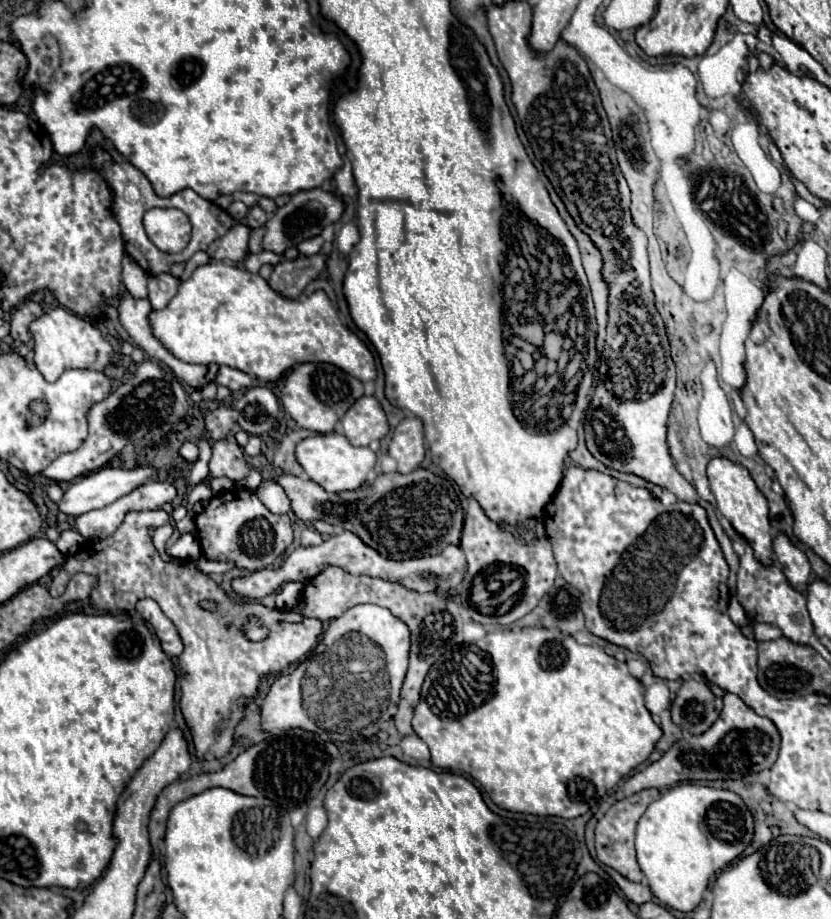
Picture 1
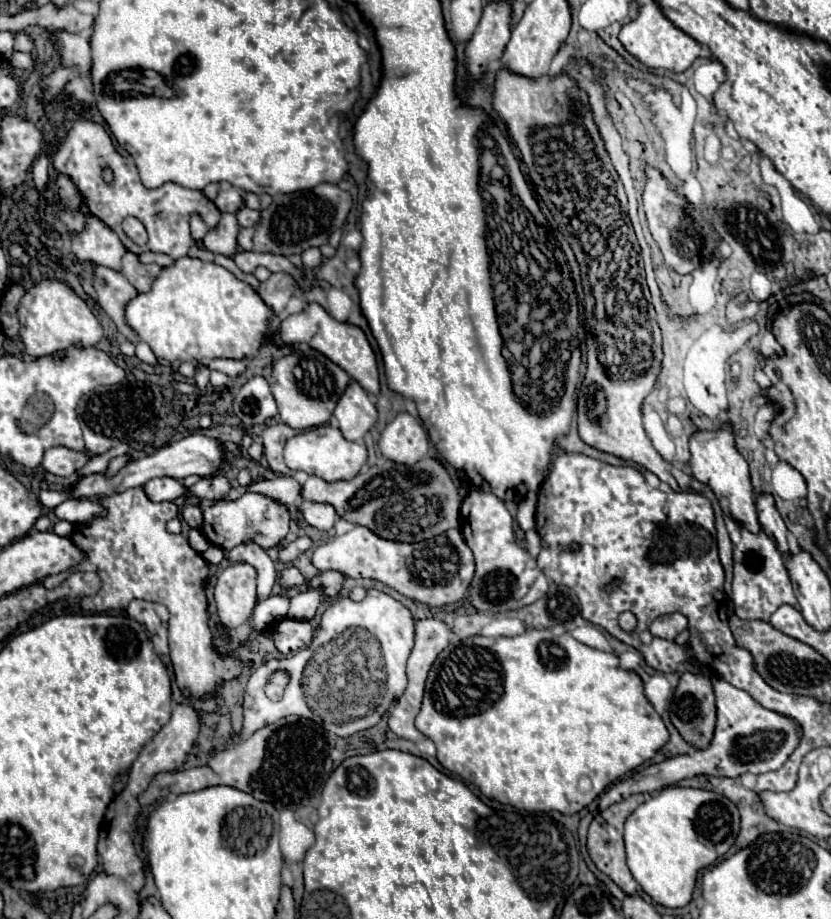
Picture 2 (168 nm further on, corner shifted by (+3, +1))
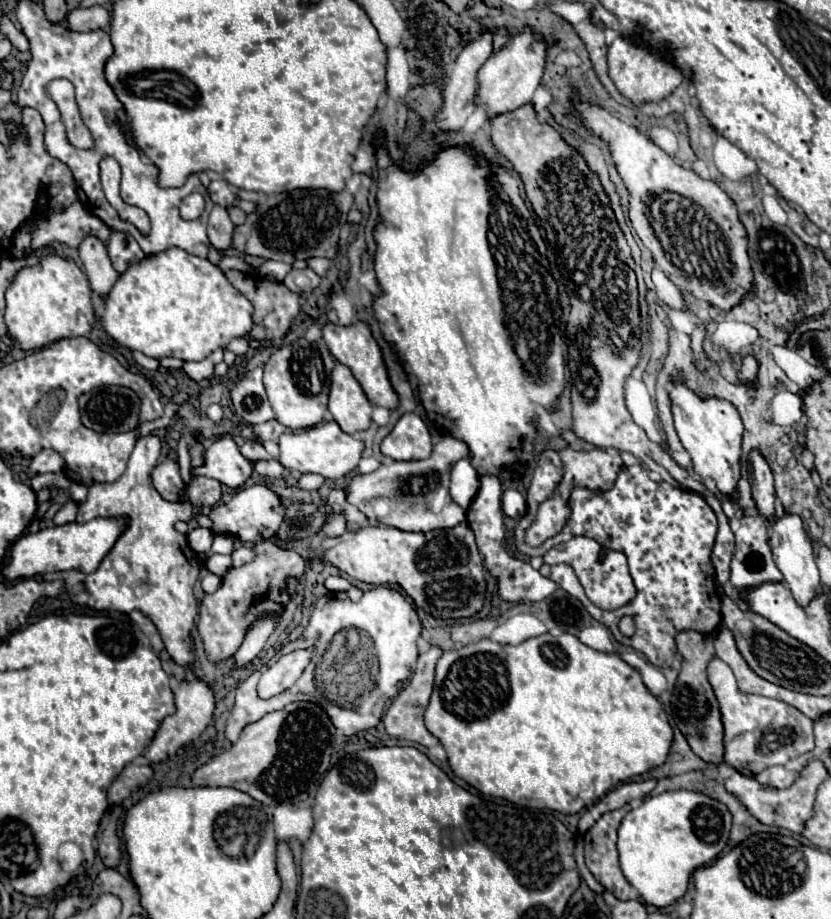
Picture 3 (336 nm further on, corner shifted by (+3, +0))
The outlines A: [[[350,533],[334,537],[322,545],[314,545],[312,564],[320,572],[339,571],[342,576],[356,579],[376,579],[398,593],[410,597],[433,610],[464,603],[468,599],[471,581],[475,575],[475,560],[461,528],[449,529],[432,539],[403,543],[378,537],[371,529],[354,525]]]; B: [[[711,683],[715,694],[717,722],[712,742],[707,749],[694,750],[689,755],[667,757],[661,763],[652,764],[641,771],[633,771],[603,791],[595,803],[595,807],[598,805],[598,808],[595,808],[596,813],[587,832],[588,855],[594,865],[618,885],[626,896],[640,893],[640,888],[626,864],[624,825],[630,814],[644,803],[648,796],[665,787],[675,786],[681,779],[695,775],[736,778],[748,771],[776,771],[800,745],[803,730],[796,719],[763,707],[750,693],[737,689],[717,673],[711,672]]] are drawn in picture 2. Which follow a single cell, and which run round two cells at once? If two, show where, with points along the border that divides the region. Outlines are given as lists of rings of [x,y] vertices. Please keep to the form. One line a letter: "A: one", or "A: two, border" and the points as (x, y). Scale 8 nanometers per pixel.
A: one
B: two, border (648, 795), (644, 793), (630, 794), (610, 804), (605, 809), (596, 812)

